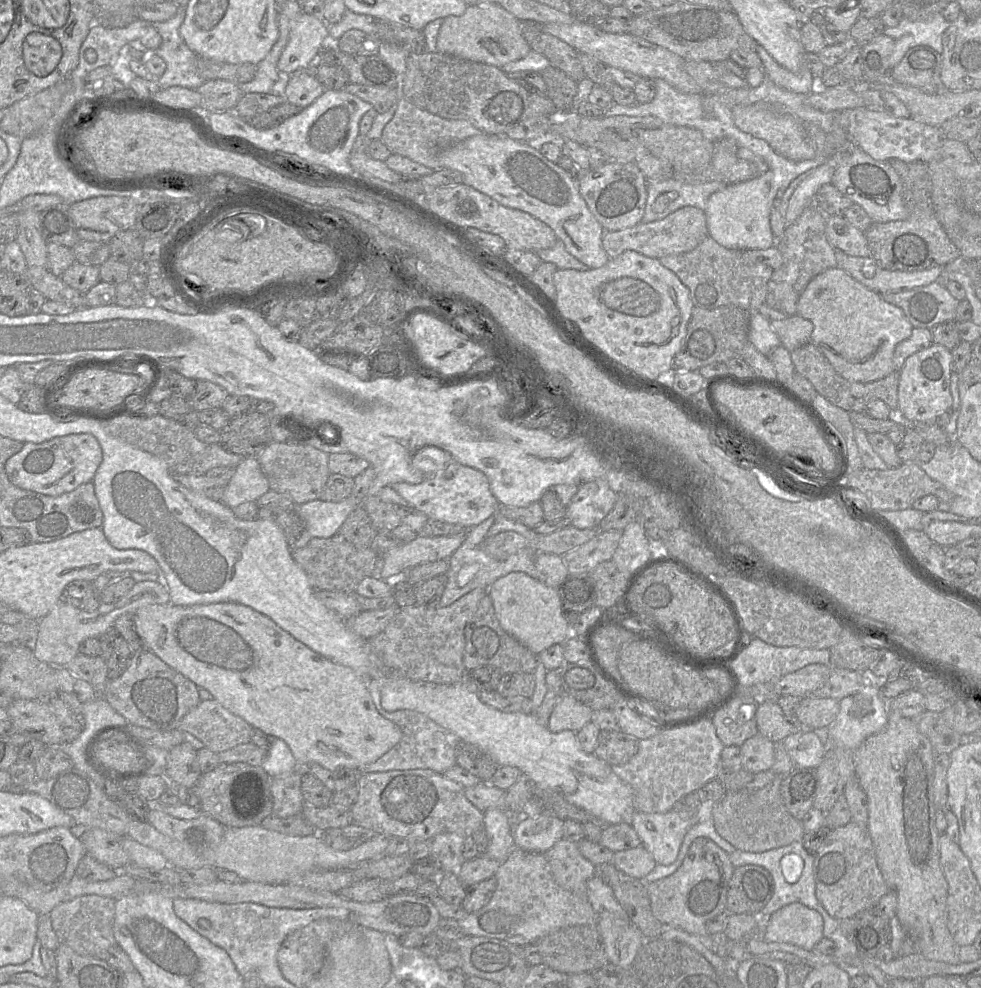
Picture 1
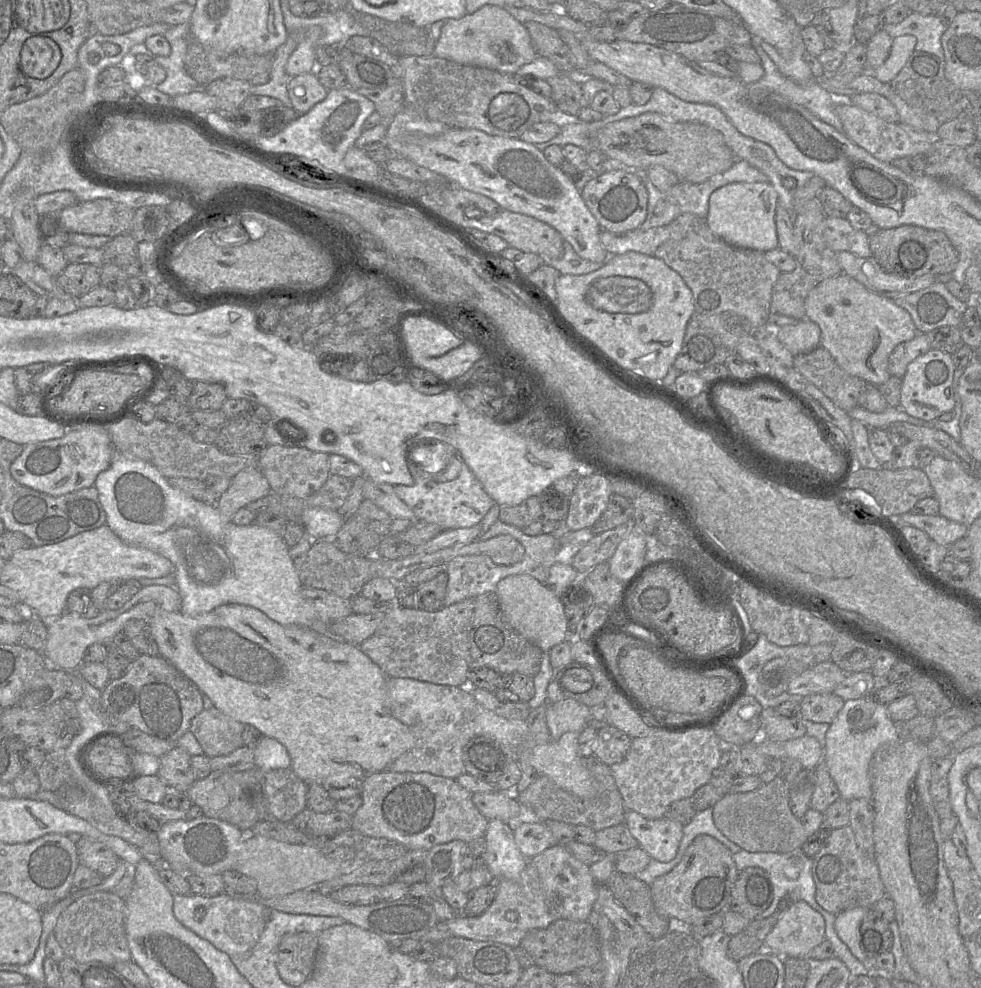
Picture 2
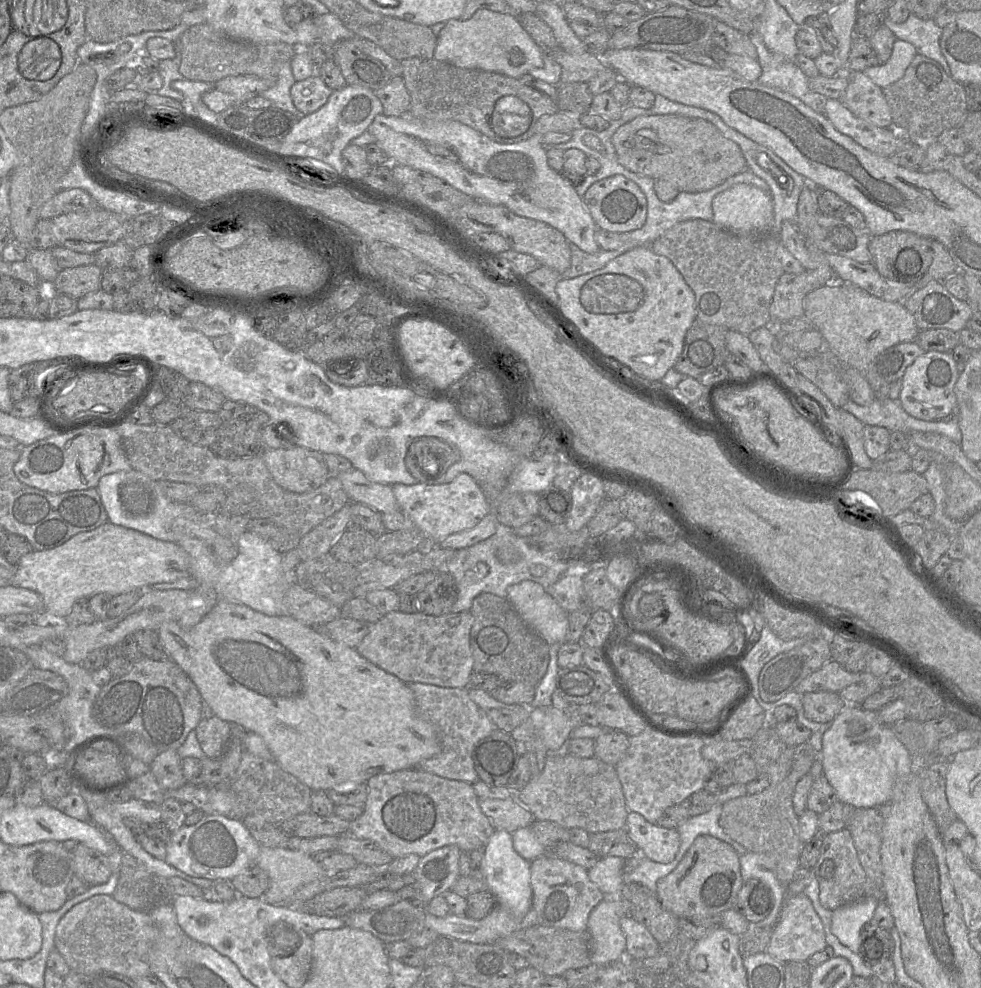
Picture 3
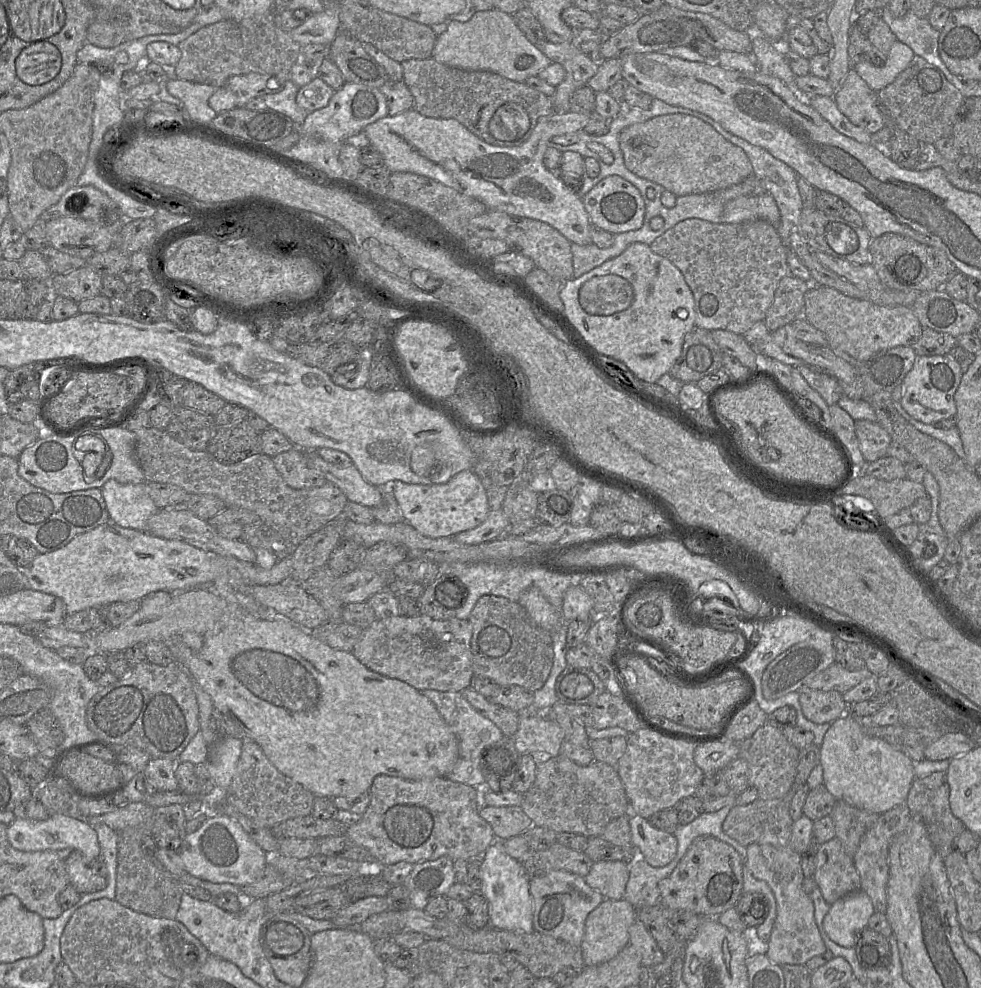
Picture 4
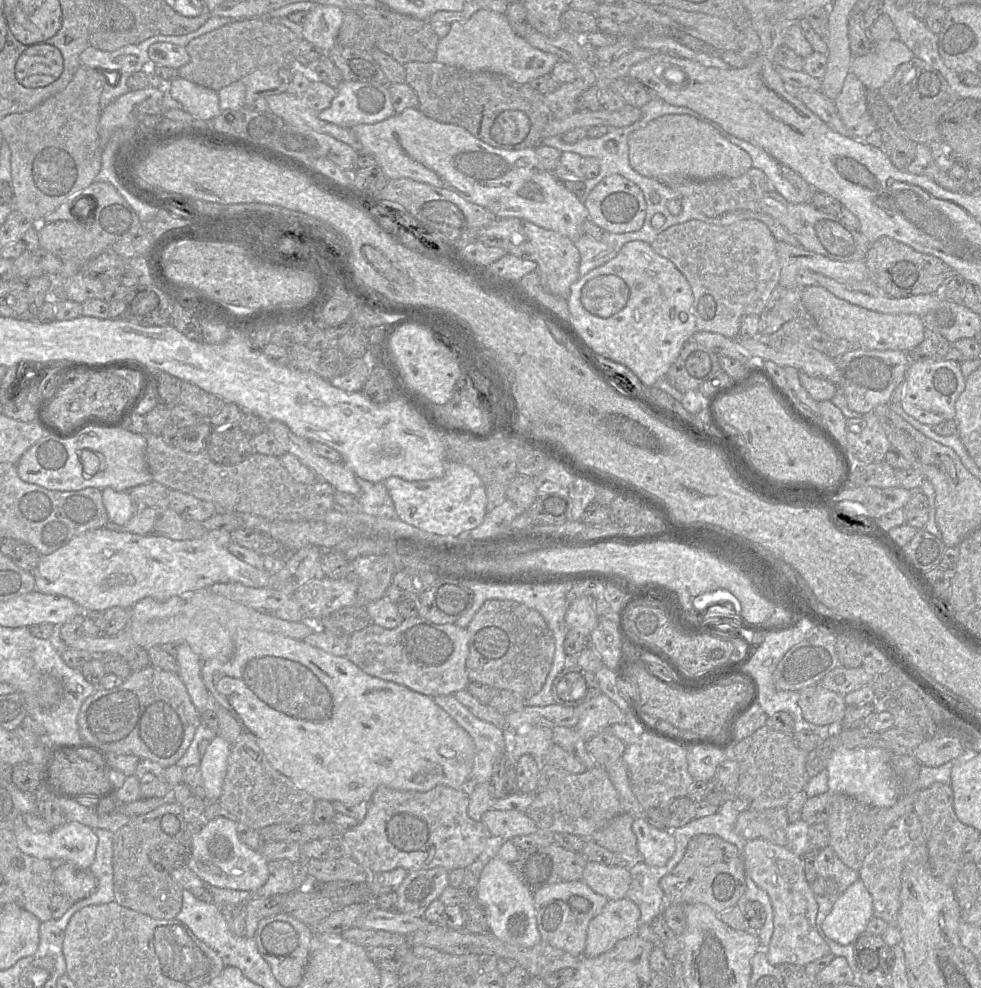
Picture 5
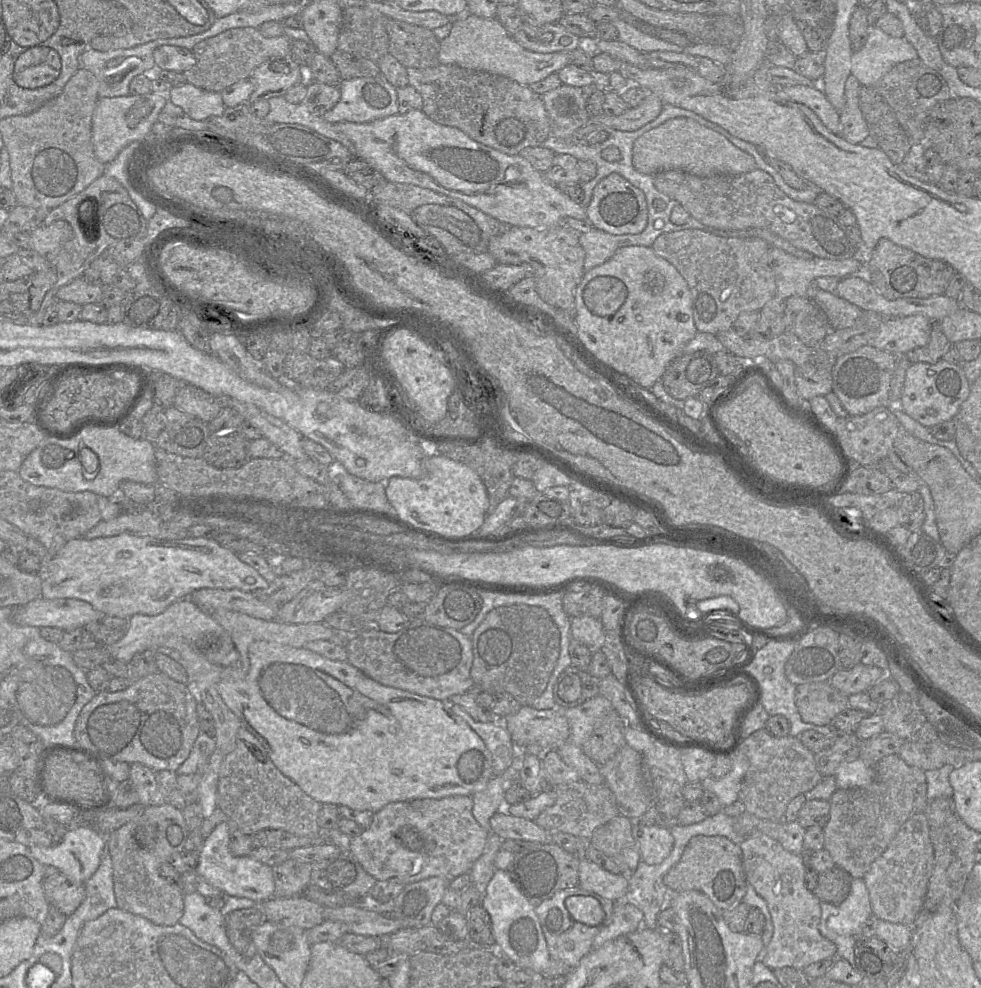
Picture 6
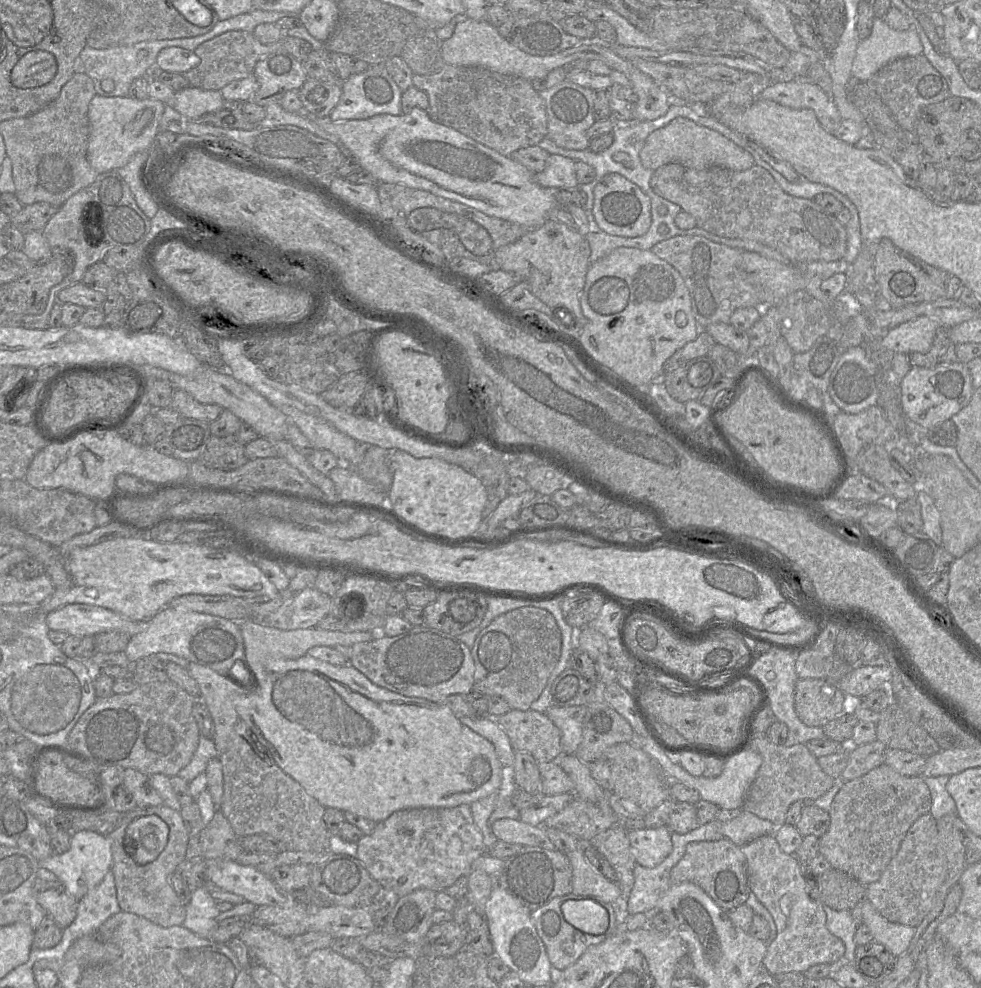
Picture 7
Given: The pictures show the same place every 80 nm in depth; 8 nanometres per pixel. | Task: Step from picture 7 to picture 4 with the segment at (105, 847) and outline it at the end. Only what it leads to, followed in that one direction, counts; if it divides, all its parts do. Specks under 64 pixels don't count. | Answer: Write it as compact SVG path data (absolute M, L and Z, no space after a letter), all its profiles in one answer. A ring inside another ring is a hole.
M52 814L44 820L14 819L7 828L9 843L25 852L61 851L72 849L81 852L88 859L98 858L100 847L95 829L88 823L64 814Z

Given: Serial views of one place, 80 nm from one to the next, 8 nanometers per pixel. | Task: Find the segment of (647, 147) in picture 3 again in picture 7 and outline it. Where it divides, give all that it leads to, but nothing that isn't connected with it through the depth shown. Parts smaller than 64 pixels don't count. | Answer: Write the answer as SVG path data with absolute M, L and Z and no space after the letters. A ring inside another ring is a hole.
M682 117L652 132L645 140L639 156L643 167L654 171L672 162L696 169L715 166L732 171L745 171L755 165L754 158L731 140Z

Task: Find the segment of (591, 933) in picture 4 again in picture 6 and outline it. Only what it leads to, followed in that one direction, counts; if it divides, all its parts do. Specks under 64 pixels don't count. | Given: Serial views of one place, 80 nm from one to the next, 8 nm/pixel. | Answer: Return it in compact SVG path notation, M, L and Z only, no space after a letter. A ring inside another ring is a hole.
M616 902L612 920L593 940L593 949L598 949L607 942L642 927L643 913L637 907L627 902Z

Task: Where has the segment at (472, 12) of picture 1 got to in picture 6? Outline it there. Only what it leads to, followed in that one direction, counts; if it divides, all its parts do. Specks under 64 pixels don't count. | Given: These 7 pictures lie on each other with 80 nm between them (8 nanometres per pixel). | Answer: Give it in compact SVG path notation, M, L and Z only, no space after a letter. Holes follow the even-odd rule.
M469 14L465 20L453 23L450 34L440 41L439 62L504 76L523 86L529 86L551 74L558 73L567 65L574 64L578 53L589 48L589 44L584 44L573 51L533 52L522 47L496 17L483 18Z

